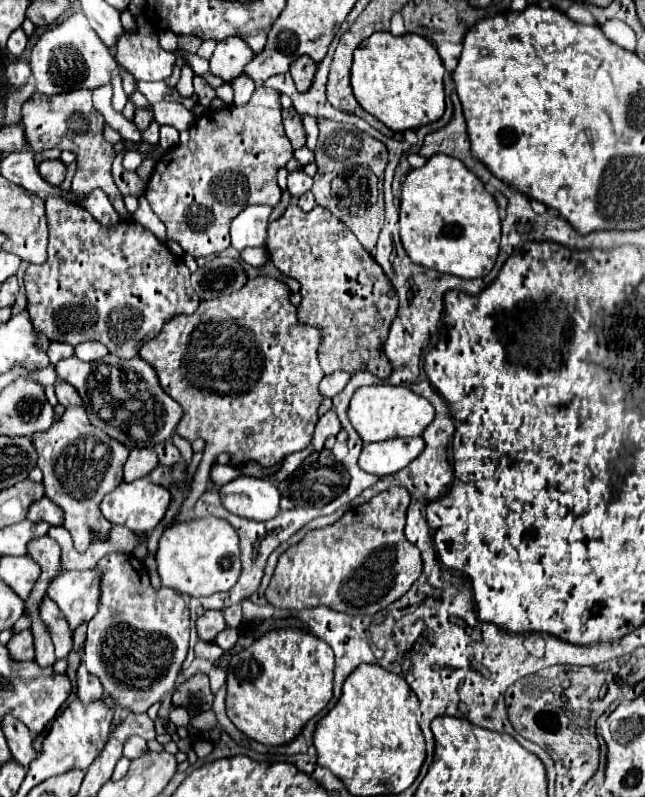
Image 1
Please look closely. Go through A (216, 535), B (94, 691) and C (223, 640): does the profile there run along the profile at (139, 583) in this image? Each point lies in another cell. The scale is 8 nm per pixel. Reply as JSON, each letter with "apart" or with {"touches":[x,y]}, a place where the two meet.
{"A":{"touches":[172,588]},"B":{"touches":[96,676]},"C":"apart"}

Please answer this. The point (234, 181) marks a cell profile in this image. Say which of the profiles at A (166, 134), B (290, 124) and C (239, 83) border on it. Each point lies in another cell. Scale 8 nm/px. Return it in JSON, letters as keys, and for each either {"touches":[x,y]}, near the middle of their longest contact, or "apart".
{"A":{"touches":[172,148]},"B":{"touches":[284,130]},"C":{"touches":[249,99]}}

